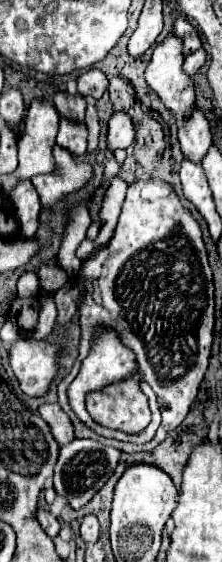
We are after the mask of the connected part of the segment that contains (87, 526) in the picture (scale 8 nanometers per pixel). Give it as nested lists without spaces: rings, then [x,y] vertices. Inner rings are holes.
[[[92,514],[84,516],[84,520],[80,524],[80,534],[82,534],[84,542],[96,542],[98,540],[98,536],[100,536],[100,524],[98,524],[98,520]]]

